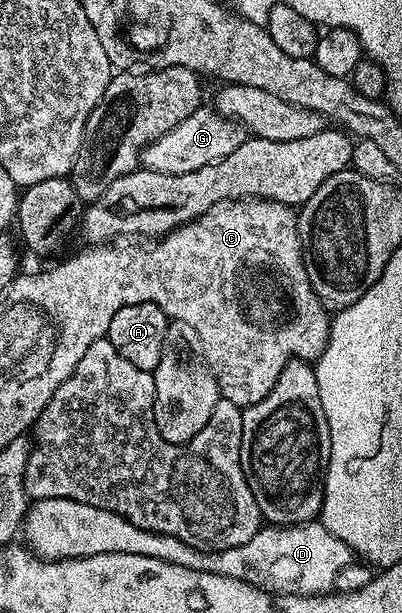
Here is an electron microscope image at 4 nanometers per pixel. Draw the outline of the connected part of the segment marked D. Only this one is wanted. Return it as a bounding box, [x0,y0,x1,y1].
[24,499,352,595]

